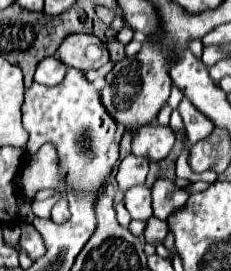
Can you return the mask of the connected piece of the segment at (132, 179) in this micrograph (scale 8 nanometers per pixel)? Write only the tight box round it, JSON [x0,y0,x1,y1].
[117,154,149,192]

